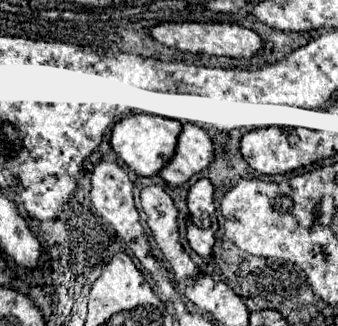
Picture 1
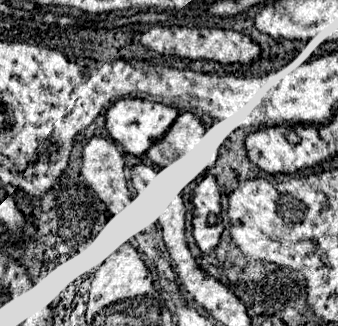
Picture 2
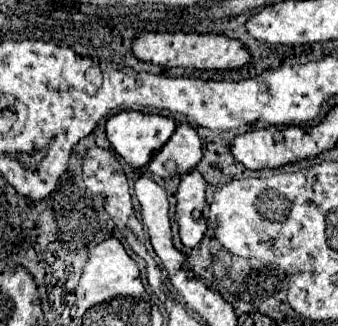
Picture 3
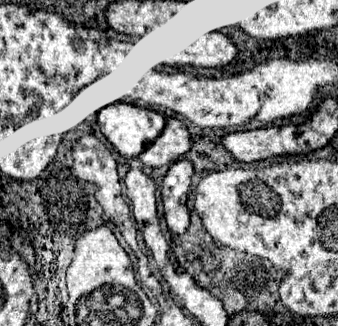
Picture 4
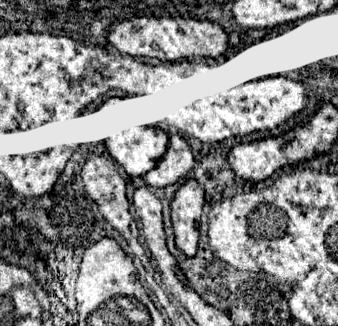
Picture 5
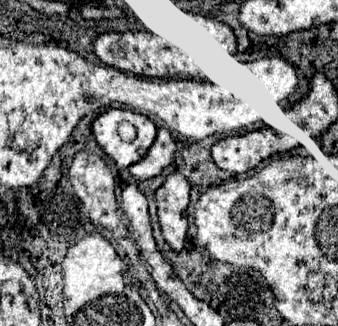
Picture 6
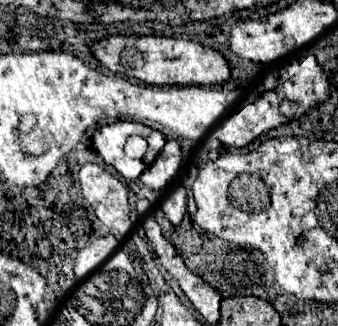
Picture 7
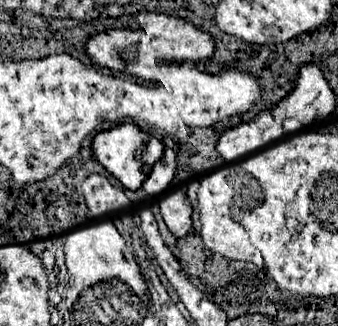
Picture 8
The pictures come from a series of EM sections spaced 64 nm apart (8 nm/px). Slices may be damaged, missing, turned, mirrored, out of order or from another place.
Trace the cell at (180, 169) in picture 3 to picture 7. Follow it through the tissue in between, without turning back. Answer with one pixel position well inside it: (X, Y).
(164, 168)

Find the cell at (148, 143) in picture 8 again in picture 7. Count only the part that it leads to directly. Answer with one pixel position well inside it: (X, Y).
(109, 142)

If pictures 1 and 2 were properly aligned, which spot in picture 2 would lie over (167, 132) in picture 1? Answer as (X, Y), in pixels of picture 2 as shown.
(165, 118)

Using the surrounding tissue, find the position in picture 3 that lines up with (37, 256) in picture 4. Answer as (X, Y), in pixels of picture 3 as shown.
(45, 266)

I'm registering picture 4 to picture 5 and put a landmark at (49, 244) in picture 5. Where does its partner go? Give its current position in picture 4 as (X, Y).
(38, 222)

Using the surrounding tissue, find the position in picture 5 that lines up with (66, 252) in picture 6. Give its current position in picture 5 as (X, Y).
(78, 252)

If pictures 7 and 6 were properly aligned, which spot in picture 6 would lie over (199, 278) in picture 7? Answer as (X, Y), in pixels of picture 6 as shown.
(201, 303)

